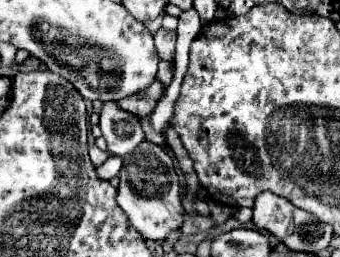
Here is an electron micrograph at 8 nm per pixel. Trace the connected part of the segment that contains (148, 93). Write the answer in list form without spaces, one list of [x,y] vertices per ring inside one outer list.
[[[153,81],[149,87],[141,89],[137,95],[119,99],[117,105],[119,105],[123,111],[129,111],[129,113],[133,113],[133,115],[151,115],[153,109],[155,109],[157,99],[159,99],[161,95],[163,95],[163,85],[161,85],[159,81]]]

